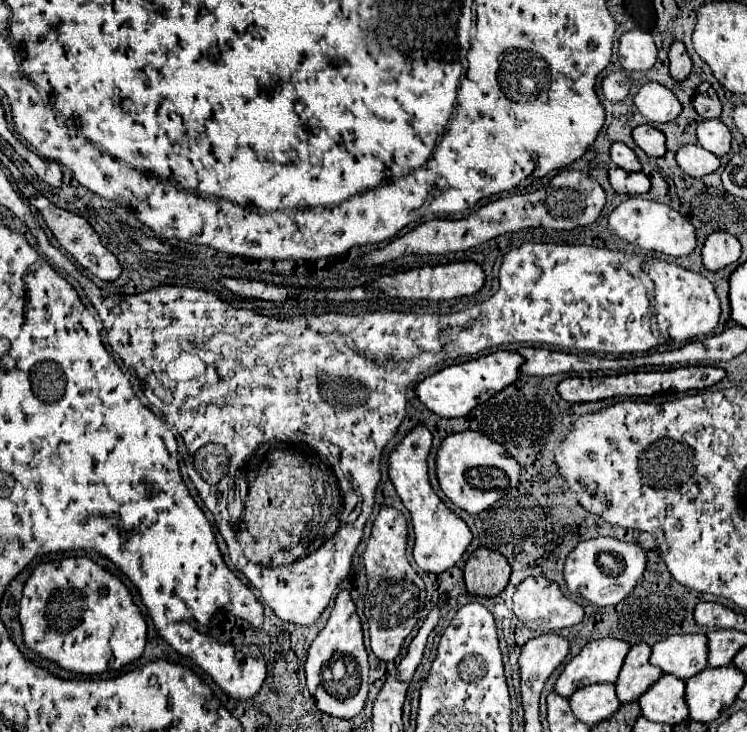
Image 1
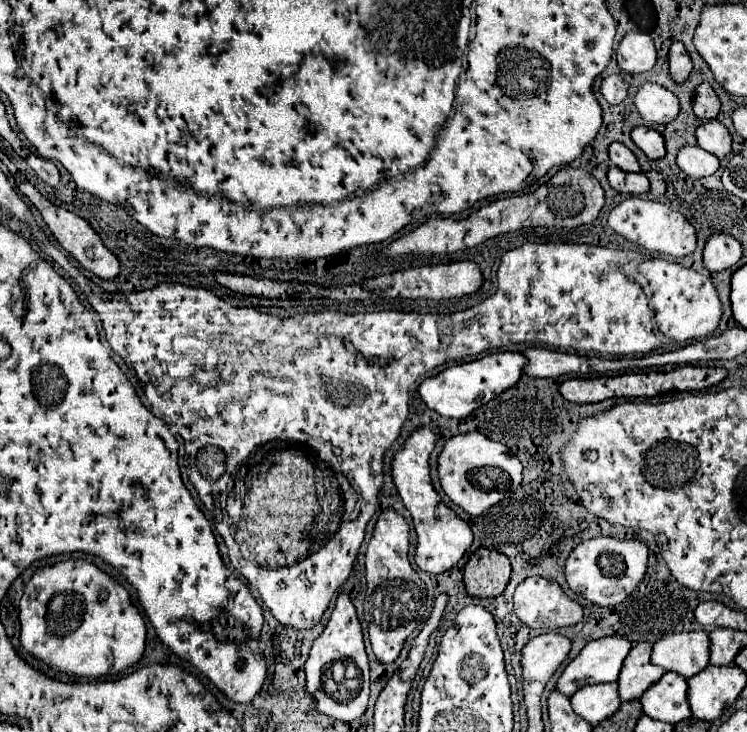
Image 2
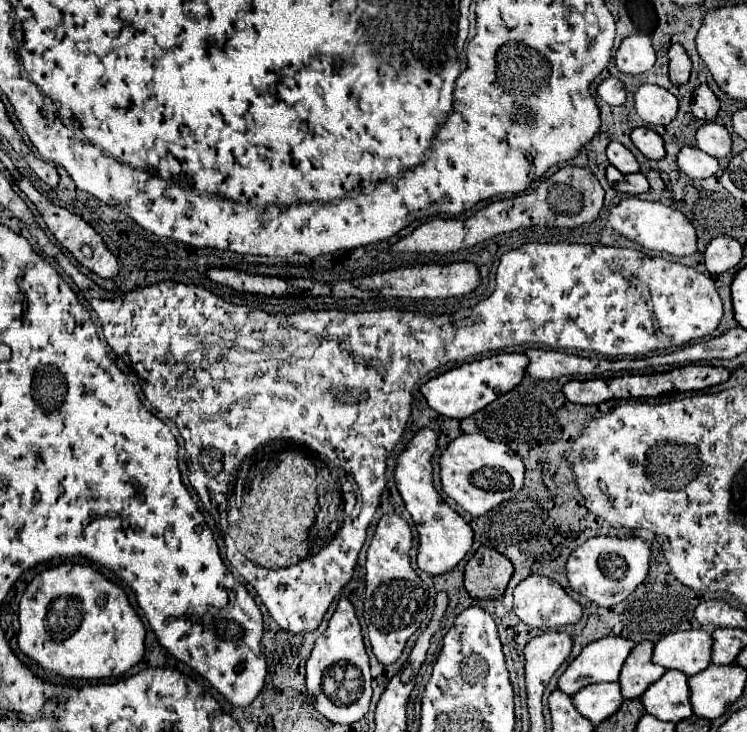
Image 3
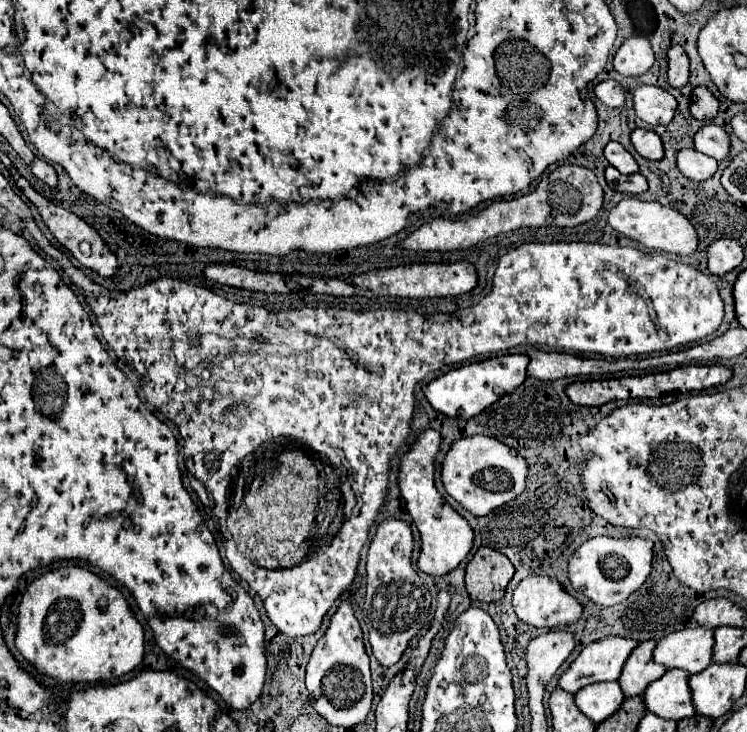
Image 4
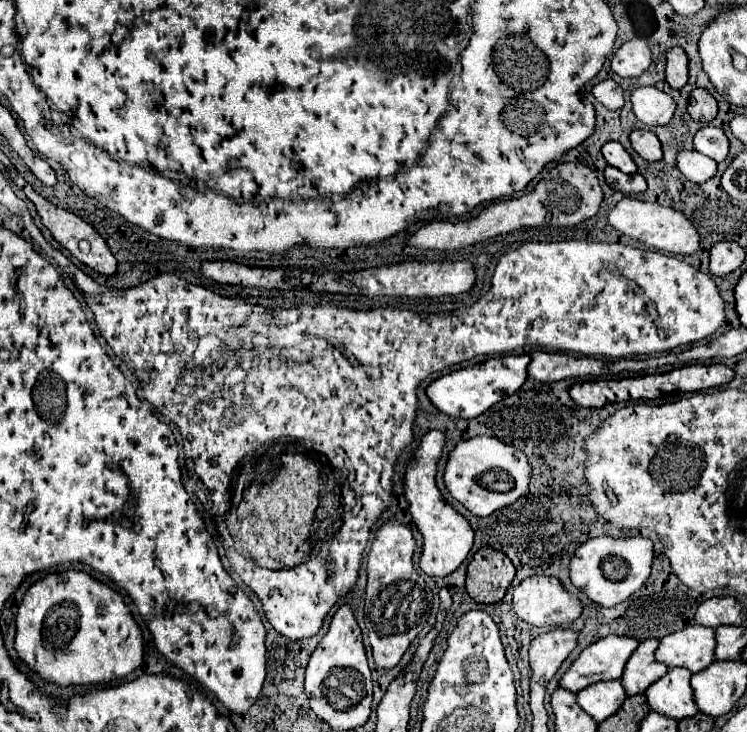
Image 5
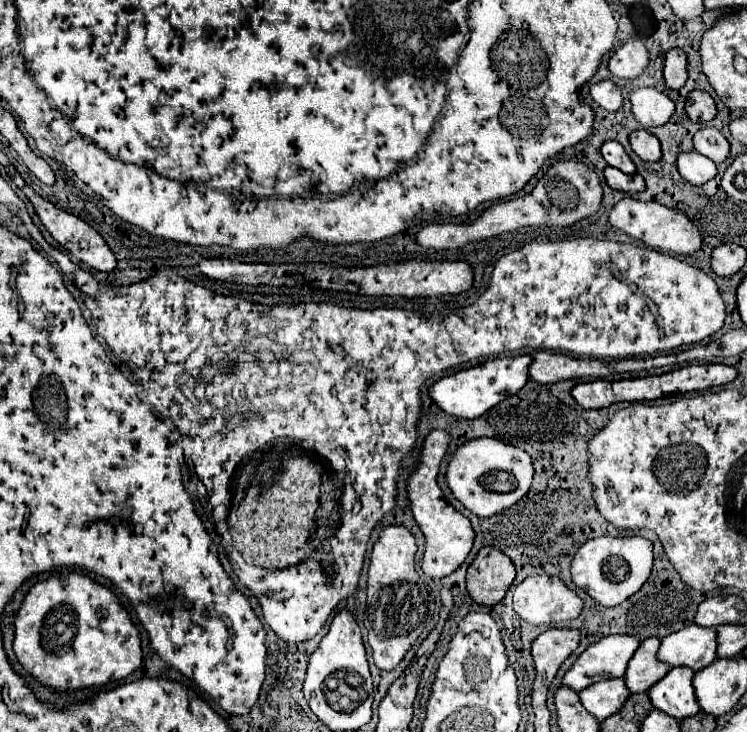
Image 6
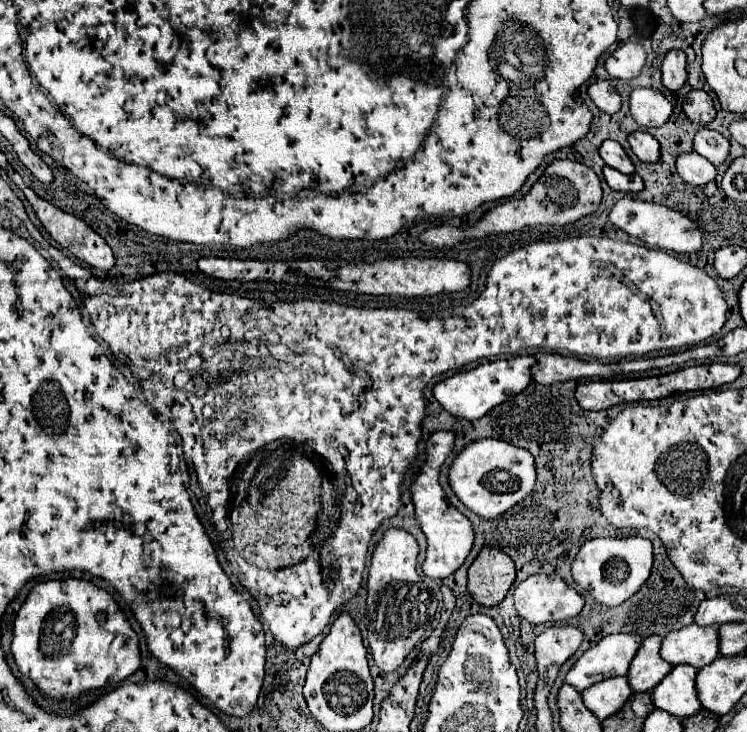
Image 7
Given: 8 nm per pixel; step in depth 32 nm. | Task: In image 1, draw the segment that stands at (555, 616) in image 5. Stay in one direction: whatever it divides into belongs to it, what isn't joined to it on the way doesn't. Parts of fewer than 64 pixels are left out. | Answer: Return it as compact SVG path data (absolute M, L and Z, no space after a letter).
M526 578L524 582L518 584L516 592L514 592L514 614L518 616L518 620L536 630L536 632L550 632L550 630L562 630L568 626L574 626L578 622L582 622L584 618L584 610L580 604L568 600L556 582L550 582L548 578Z

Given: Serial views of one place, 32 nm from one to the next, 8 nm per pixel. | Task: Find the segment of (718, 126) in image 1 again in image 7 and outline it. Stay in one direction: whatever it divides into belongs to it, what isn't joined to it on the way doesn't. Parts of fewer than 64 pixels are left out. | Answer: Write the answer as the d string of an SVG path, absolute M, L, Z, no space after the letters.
M702 128L694 136L694 150L700 156L708 158L714 166L720 166L728 158L730 142L720 132L710 130L710 128Z

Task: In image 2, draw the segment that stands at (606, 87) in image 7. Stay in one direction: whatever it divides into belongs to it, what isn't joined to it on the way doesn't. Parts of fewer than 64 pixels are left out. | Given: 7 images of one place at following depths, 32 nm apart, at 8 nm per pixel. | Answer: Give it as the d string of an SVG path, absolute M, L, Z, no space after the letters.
M612 74L612 76L604 78L600 90L610 104L620 104L628 94L628 84L622 74Z

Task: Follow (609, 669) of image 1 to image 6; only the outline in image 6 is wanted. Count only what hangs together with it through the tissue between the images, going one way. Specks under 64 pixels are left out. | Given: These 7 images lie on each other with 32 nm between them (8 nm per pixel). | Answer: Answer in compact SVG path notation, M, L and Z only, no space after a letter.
M606 636L596 644L588 646L572 668L564 674L562 684L570 686L574 692L588 688L600 680L622 678L630 662L630 656L640 646L638 638L630 636Z

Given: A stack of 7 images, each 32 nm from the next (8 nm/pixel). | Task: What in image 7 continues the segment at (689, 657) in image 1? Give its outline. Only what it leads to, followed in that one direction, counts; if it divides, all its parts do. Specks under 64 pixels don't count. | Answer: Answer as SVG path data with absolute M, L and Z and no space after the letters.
M698 624L670 632L662 640L660 658L672 666L690 664L700 670L718 658L718 632L710 626L704 628Z

